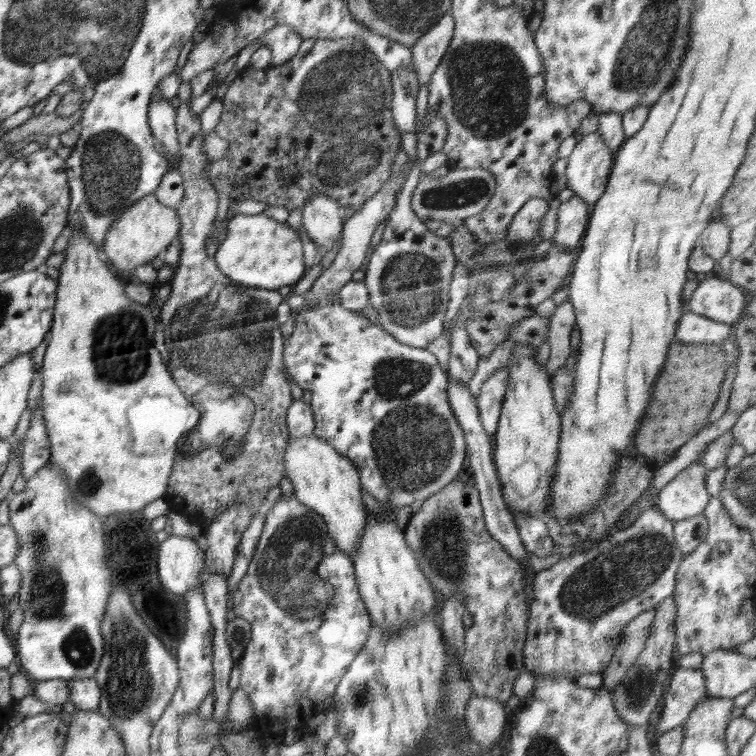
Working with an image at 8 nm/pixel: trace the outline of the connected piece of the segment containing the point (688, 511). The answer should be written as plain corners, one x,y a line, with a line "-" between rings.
698,458
668,482
657,495
662,515
676,522
703,514
711,499
706,489
707,473

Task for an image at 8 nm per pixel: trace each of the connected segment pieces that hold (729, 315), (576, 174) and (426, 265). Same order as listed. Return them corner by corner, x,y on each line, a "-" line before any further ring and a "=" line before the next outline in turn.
701,276
701,283
687,303
687,311
730,326
738,323
746,309
746,296
730,281
=
596,129
579,137
577,145
567,158
567,186
591,208
607,188
614,155
615,152
604,143
602,133
=
414,163
409,171
401,193
398,195
394,208
389,212
384,224
382,239
368,255
364,264
366,275
363,282
369,291
370,305
380,316
380,327
401,344
414,348
425,348
430,342
443,334
445,313
448,309
450,296
449,289
453,280
453,268
457,260
453,254
449,238
438,237
428,230
413,211
411,196
420,180
421,166

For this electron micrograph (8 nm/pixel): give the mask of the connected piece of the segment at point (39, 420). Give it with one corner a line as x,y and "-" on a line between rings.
38,406
32,414
30,427
26,431
22,445
21,473
25,481
28,481
42,465
46,465
49,458
50,441
46,433
42,406

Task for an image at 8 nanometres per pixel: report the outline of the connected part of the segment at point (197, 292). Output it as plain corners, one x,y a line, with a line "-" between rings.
188,100
184,102
177,102
176,106
176,130
178,133
178,143
180,143
180,161
177,165
178,172
182,175
182,182
184,187
184,198
176,208
178,213
181,226
179,229
178,238
180,239
180,256
179,264
176,267
176,276
171,278
172,292
169,300
163,304
161,315
158,319
159,328
164,332
164,343
170,353
170,361
168,367
171,368
170,374
172,378
179,385
180,391
187,396
187,399
191,401
193,406
199,410
202,414
202,418
199,421
199,425
191,428
183,438
176,444
176,456
174,458
174,466
172,472
170,472
168,486
165,494
162,496
162,500
166,502
169,510
172,510
178,514
184,516
184,518
191,522
207,522
212,521
216,515
226,511
228,507
236,505
236,503
246,503
246,505
254,505
256,514
260,512
262,503
268,496
268,491
273,486
280,484
280,481
286,476
286,468
284,466
284,449
288,447
289,430
287,428
286,416
288,408
292,404
292,394
290,393
290,382
286,380
284,376
285,366
283,363
283,349
285,340
280,331
280,324
277,322
277,308
285,298
282,297
276,290
247,287
244,284
235,283
229,280
228,276
219,272
216,261
212,258
210,251
210,242
214,236
215,216
217,214
217,206
219,198
217,192
208,178
208,168
206,168
207,155
202,154
202,140
204,134
200,126
200,118
198,116
192,116
190,112
190,106
188,106

